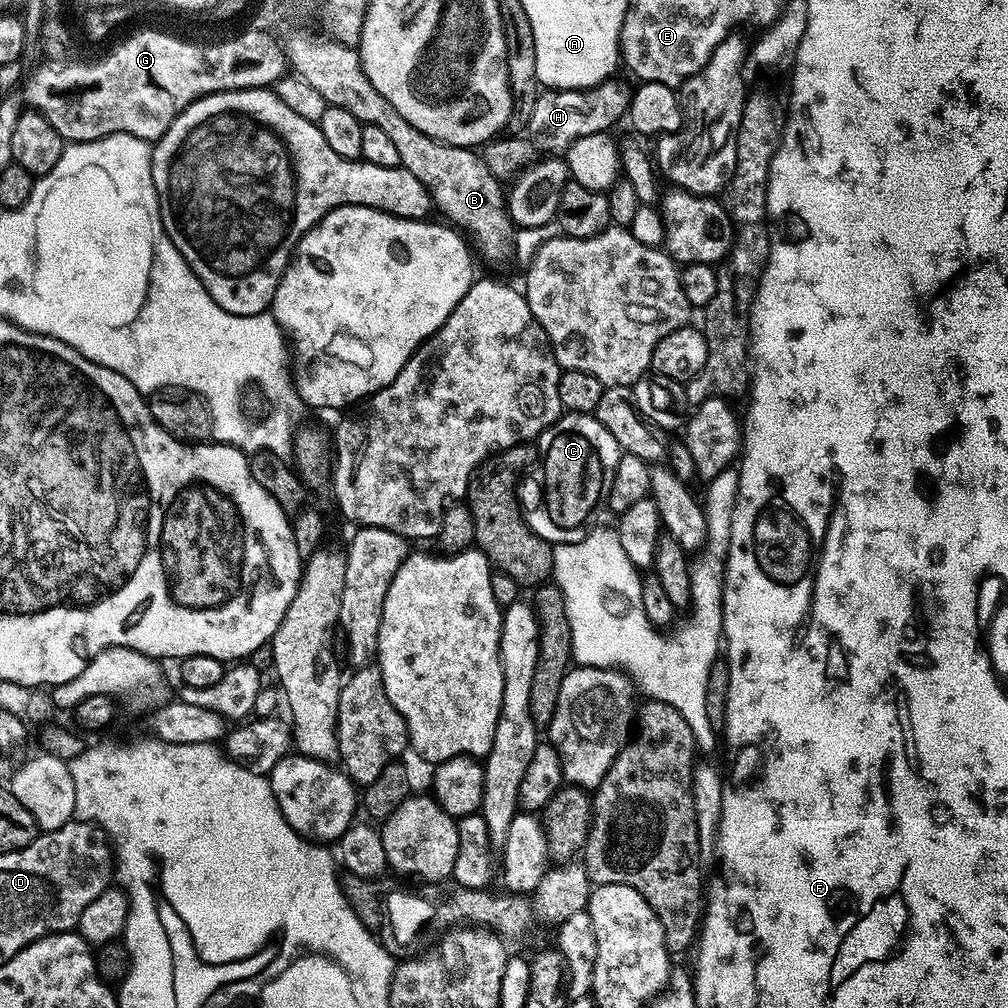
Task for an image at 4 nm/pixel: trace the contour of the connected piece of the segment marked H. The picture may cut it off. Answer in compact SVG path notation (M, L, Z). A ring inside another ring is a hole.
M616 80L604 81L598 87L588 89L545 89L535 100L534 110L528 119L526 136L537 151L544 154L558 154L580 137L590 133L609 131L612 124L627 113L630 99L629 89L620 86Z

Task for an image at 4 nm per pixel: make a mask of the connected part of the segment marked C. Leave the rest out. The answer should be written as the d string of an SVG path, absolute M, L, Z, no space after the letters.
M587 412L560 415L538 437L540 481L525 492L523 489L519 497L520 510L530 530L553 546L583 542L590 530L588 519L595 514L596 507L608 499L620 453L618 442L614 442L610 430L606 430L595 415Z

